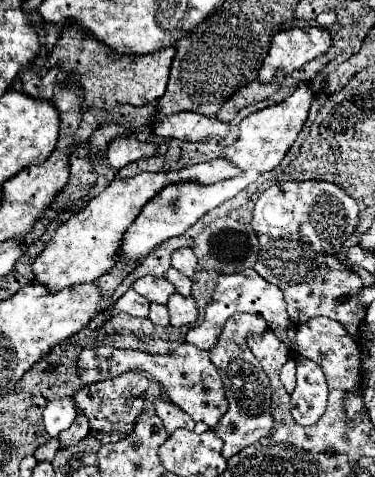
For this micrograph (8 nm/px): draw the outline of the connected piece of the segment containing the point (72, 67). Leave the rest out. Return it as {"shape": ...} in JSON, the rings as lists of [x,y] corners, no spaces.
{"shape":[[[65,25],[59,43],[47,53],[45,69],[59,67],[57,83],[67,83],[73,79],[77,85],[81,83],[83,111],[87,109],[111,111],[123,103],[141,107],[145,103],[159,99],[165,93],[173,57],[175,57],[175,47],[159,49],[149,55],[117,55],[103,45],[99,47],[93,39],[89,39],[85,31],[77,29],[77,25]]]}

